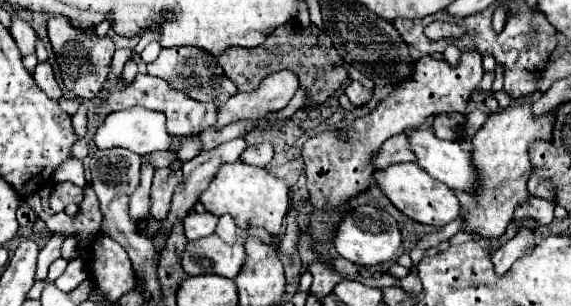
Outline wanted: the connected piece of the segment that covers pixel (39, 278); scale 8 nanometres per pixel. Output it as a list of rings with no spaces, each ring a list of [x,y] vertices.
[[[53,234],[53,236],[51,236],[51,240],[45,244],[45,248],[39,252],[39,262],[37,262],[35,282],[43,282],[43,280],[47,280],[49,264],[61,256],[61,254],[59,254],[59,246],[61,246],[61,242],[63,242],[63,236]]]

